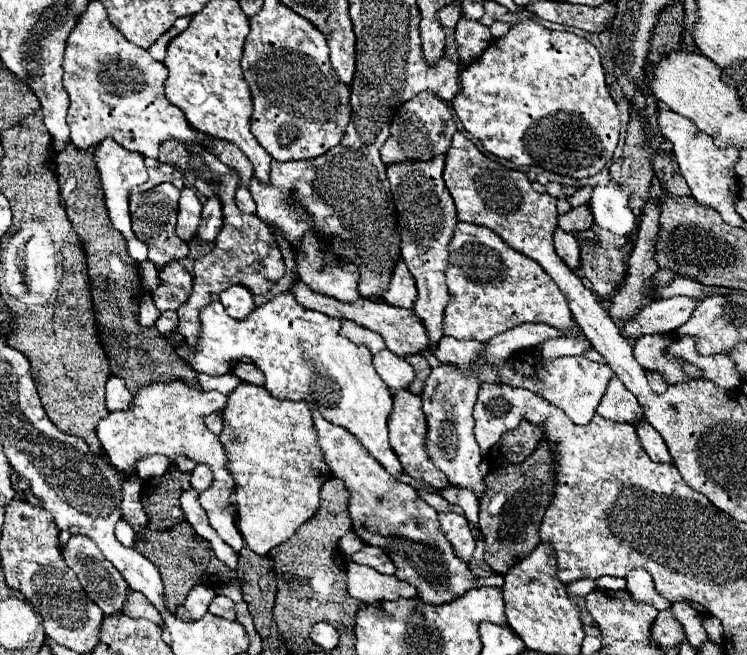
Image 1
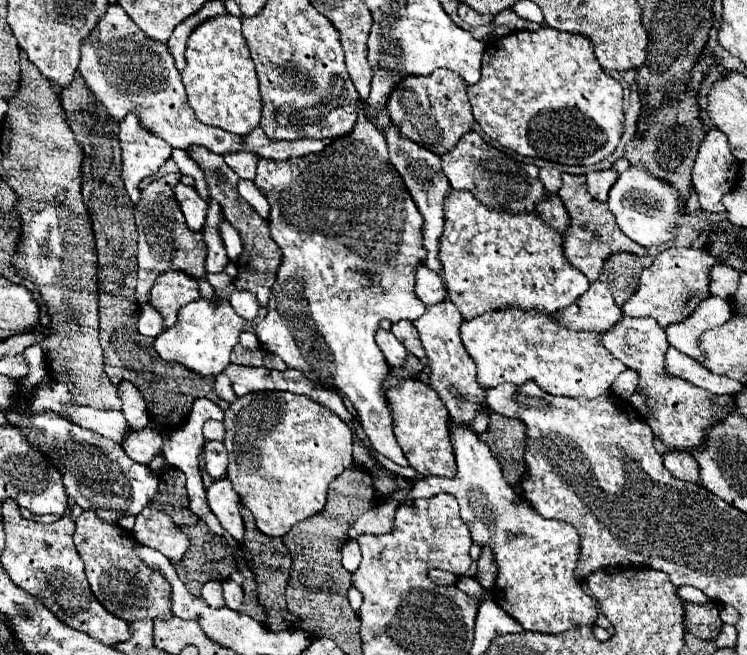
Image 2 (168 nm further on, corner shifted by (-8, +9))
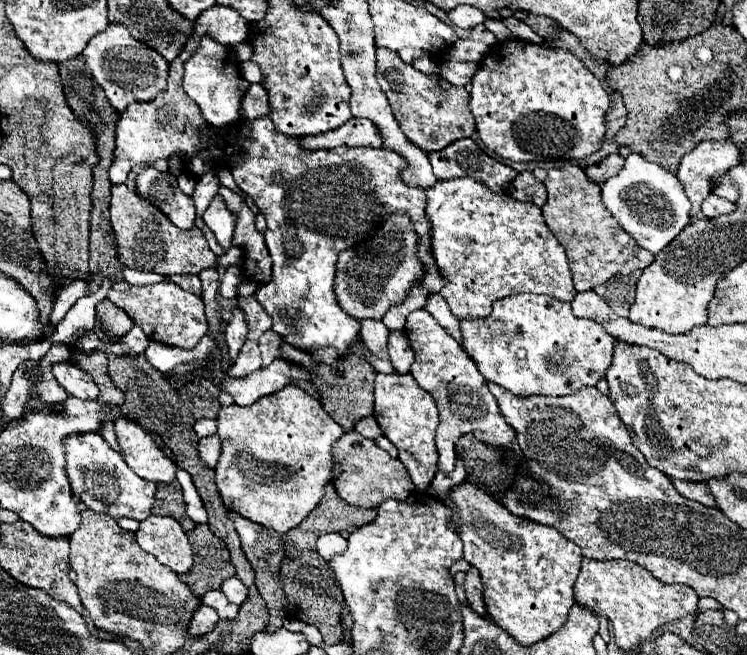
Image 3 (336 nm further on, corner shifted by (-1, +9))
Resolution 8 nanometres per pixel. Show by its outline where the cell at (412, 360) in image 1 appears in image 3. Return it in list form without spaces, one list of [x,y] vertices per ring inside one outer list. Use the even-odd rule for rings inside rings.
[[[345,359],[339,363],[339,369],[333,369],[329,365],[317,365],[315,371],[311,371],[311,383],[317,387],[321,393],[323,409],[345,429],[351,431],[353,425],[363,419],[373,415],[373,383],[377,377],[377,369],[365,359]]]

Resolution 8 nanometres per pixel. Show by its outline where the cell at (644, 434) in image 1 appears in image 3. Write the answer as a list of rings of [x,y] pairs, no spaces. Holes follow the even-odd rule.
[[[673,479],[673,487],[693,499],[693,501],[699,501],[701,505],[707,505],[707,507],[715,507],[715,501],[713,501],[713,495],[707,487],[707,483],[699,483],[699,481],[683,481],[683,479]]]

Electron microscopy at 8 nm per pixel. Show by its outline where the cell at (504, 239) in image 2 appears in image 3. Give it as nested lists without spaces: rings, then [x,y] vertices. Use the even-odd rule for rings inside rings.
[[[469,177],[437,181],[427,191],[427,221],[431,229],[431,255],[437,261],[439,273],[445,277],[445,285],[439,295],[447,301],[451,313],[457,319],[487,317],[491,305],[513,293],[547,293],[559,301],[571,303],[575,287],[571,283],[571,271],[565,249],[549,231],[543,221],[541,209],[533,203],[521,203],[509,195],[493,195],[483,183]]]

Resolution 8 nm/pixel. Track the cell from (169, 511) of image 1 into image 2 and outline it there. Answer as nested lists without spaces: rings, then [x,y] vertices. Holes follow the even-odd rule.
[[[170,467],[168,471],[164,471],[160,475],[158,493],[150,501],[150,507],[164,511],[180,527],[194,525],[198,521],[198,517],[188,507],[188,493],[186,493],[184,483],[186,483],[186,479],[184,479],[182,471],[178,471],[176,467]]]

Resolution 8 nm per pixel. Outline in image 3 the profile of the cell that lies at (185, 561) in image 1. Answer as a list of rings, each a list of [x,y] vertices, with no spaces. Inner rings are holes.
[[[197,525],[187,537],[193,549],[193,567],[179,579],[201,597],[209,589],[219,589],[225,579],[235,575],[235,569],[229,561],[227,545],[211,533],[209,525]]]

